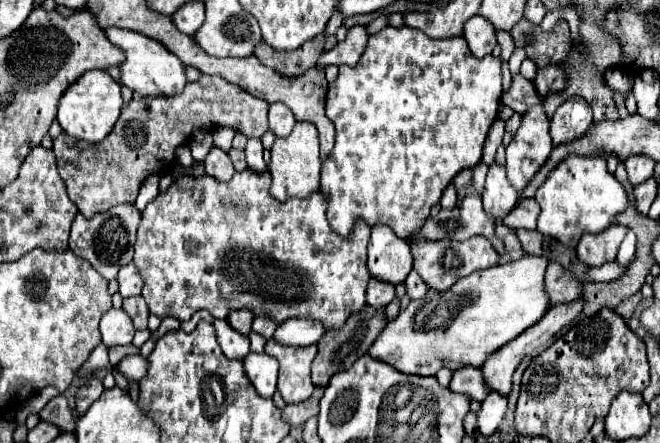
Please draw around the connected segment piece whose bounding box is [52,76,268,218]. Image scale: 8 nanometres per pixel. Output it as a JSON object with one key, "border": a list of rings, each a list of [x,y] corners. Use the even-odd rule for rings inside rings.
{"border":[[[200,76],[200,80],[188,82],[182,94],[168,96],[168,98],[162,98],[162,96],[142,98],[142,100],[132,100],[132,102],[124,104],[118,122],[114,124],[112,132],[102,142],[90,144],[86,140],[78,140],[78,138],[68,136],[66,132],[62,132],[54,140],[52,150],[58,158],[58,172],[68,188],[70,200],[78,206],[78,210],[84,218],[92,218],[94,214],[98,214],[102,210],[110,210],[116,204],[134,202],[146,176],[166,172],[166,168],[170,168],[176,160],[174,150],[180,144],[186,144],[192,138],[194,130],[202,128],[206,132],[212,132],[220,126],[230,126],[230,128],[246,134],[248,138],[260,138],[268,130],[268,104],[262,98],[254,98],[254,96],[246,94],[244,90],[238,90],[238,86],[226,82],[220,76]]]}

